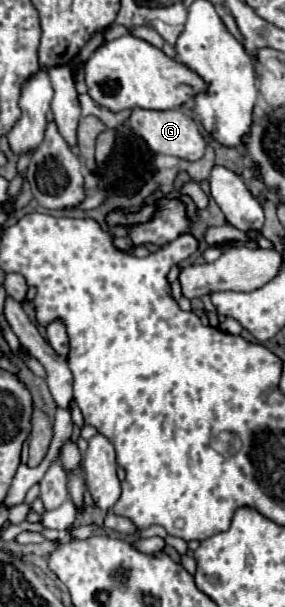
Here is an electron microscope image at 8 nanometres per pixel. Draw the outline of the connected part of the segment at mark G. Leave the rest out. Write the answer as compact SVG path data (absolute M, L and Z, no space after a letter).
M134 109L132 115L130 115L130 125L134 127L134 131L138 131L138 135L142 135L142 139L146 139L148 147L156 153L174 155L174 157L186 159L186 161L198 161L204 155L206 143L200 135L200 129L198 129L196 121L188 119L188 115L184 115L178 109L172 109L172 111Z

